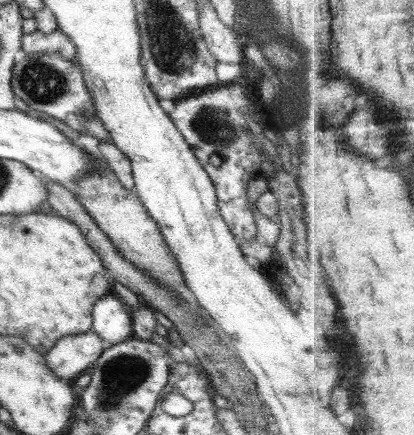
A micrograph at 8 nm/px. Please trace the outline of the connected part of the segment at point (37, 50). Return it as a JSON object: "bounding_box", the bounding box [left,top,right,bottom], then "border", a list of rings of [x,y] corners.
{"bounding_box":[21,27,76,60],"border":[[[57,27],[49,34],[33,31],[21,35],[21,50],[24,55],[60,54],[61,58],[72,60],[76,48]]]}

